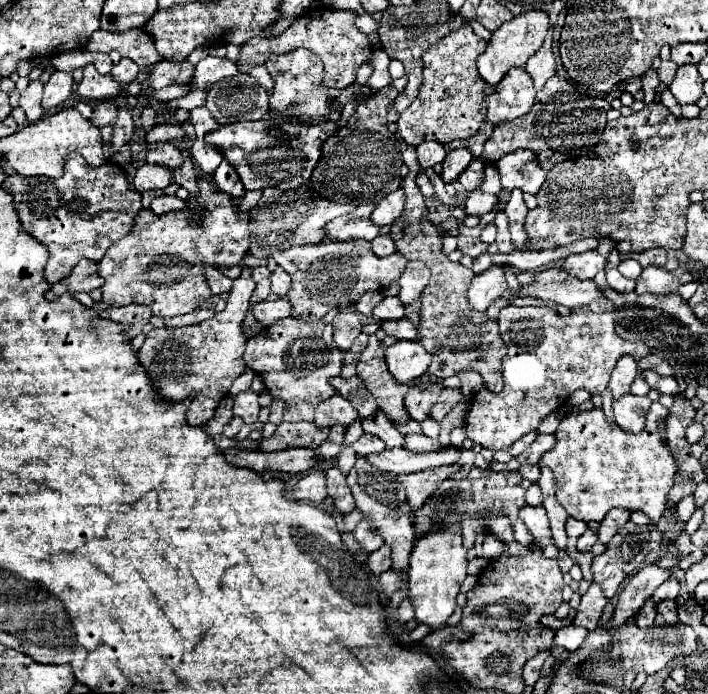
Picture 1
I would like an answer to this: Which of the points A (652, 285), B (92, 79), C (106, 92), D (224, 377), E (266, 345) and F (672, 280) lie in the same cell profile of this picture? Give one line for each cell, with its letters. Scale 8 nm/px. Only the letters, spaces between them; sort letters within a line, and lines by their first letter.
A F
B C
D
E

